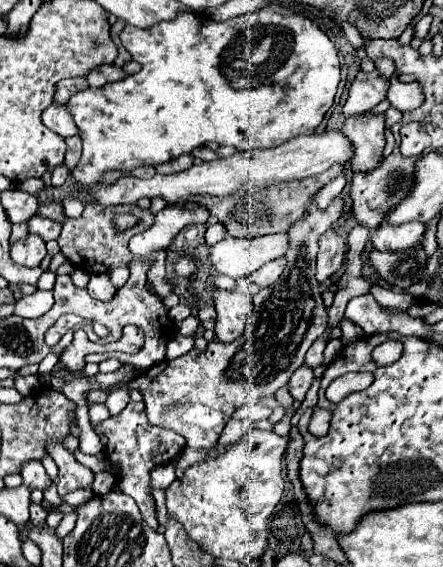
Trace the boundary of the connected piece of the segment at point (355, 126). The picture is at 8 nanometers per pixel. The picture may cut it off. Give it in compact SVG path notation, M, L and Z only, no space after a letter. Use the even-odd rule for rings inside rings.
M359 115L345 119L343 133L351 139L353 157L351 157L351 171L353 173L371 173L377 169L379 161L383 159L385 147L385 117L373 115Z

